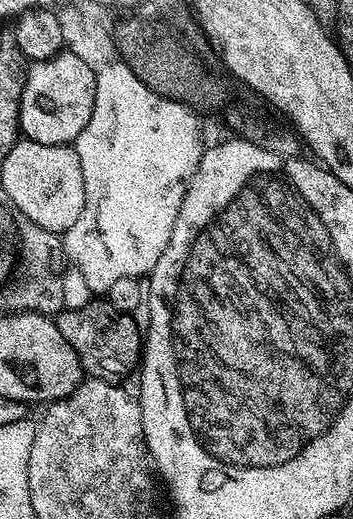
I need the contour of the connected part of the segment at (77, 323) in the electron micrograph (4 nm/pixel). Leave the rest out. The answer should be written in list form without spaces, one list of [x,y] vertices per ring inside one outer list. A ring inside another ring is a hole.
[[[94,298],[91,304],[69,308],[57,317],[56,323],[68,346],[76,350],[87,377],[118,382],[139,367],[144,351],[144,333],[137,328],[131,313],[121,312],[106,298]]]

